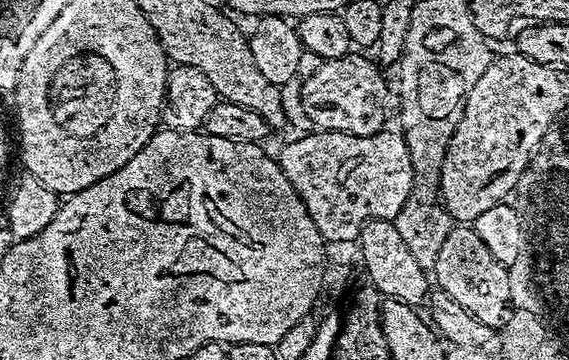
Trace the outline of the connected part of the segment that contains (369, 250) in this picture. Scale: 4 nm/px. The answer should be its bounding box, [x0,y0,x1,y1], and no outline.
[360,220,432,306]

